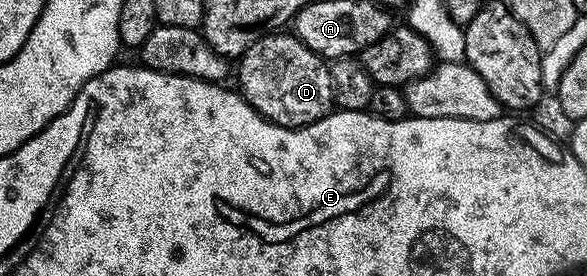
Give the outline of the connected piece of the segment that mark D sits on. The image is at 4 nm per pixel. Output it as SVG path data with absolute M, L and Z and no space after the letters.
M285 33L261 35L239 56L235 67L236 86L241 98L247 100L269 123L280 127L306 127L334 110L329 63L307 49L296 35L281 34Z

